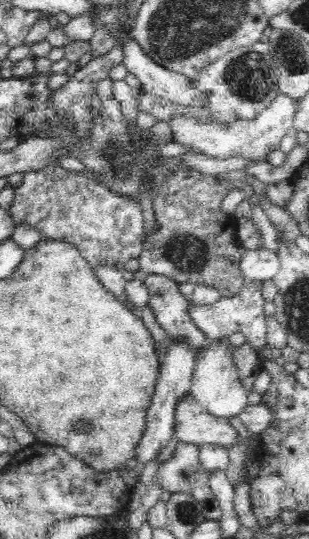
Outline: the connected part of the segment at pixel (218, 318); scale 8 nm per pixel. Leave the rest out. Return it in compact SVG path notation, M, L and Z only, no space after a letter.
M244 280L240 290L233 297L222 297L217 303L213 305L193 305L192 302L188 303L190 318L194 325L202 332L202 334L211 341L219 341L223 338L228 338L234 333L242 333L246 337L246 344L251 345L257 350L267 347L266 334L267 334L267 315L265 315L265 307L263 304L266 302L261 294L262 281L249 281Z

